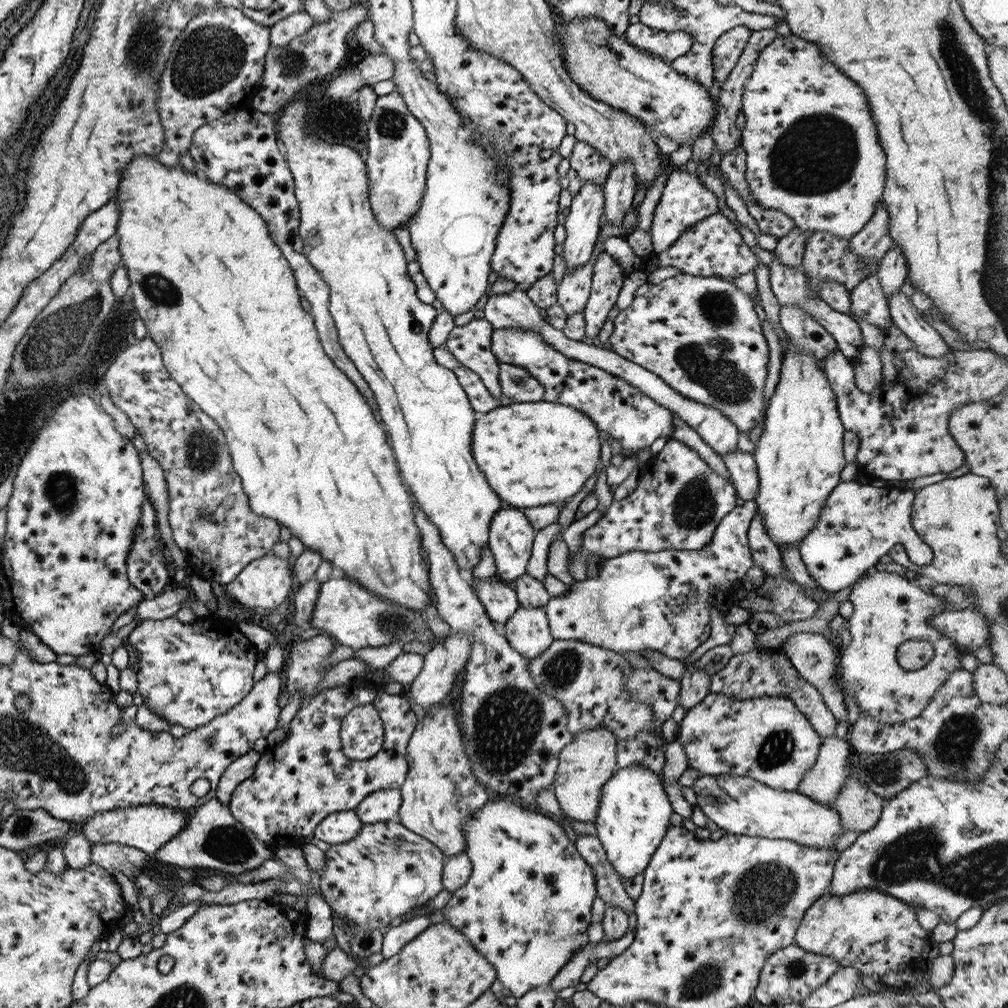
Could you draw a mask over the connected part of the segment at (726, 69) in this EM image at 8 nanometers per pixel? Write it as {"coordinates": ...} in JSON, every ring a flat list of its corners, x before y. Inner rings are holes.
{"coordinates":[[747,25,734,26,721,33,711,49,711,62,715,84,723,85,729,72,735,67,738,56,748,41,750,30]]}

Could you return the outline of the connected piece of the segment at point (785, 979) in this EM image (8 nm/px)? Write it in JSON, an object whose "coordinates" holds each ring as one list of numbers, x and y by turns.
{"coordinates":[[795,944,784,946,770,954,761,967,758,983,753,991,753,1002,770,1005,799,1003,823,984,823,981,826,981,837,967,839,963,831,957,807,952]]}

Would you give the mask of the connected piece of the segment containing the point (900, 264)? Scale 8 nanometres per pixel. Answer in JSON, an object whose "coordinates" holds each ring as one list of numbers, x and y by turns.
{"coordinates":[[889,247,889,250,878,262,878,269,875,274,879,279,887,301,895,291,899,291,900,286,905,282,907,274,908,270,903,251,897,247]]}

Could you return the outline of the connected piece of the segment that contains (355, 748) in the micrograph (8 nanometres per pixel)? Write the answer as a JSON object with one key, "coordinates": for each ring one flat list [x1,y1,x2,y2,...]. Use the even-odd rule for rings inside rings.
{"coordinates":[[373,705,354,706,342,718,339,736,349,760,371,758,383,748,384,727]]}

